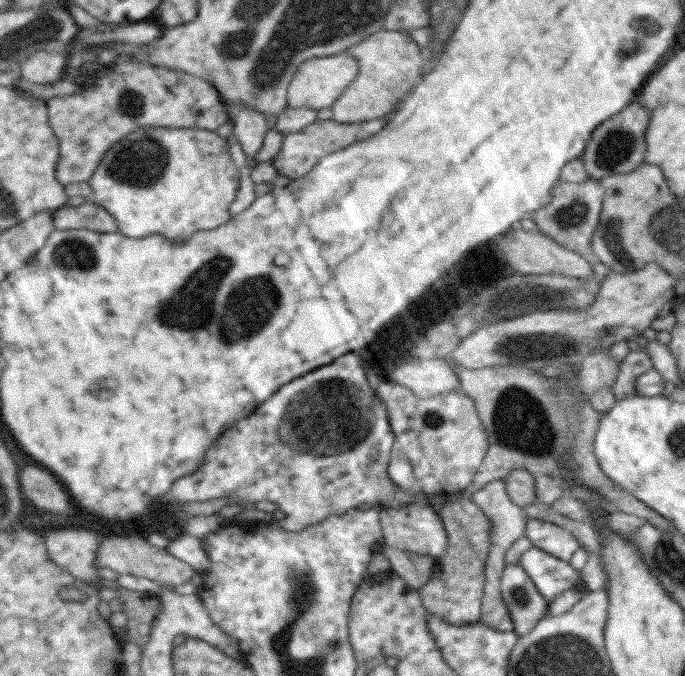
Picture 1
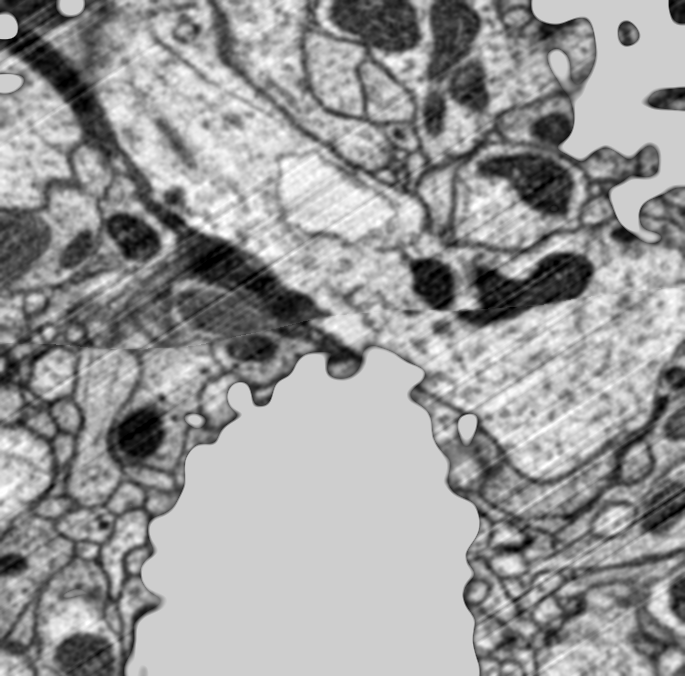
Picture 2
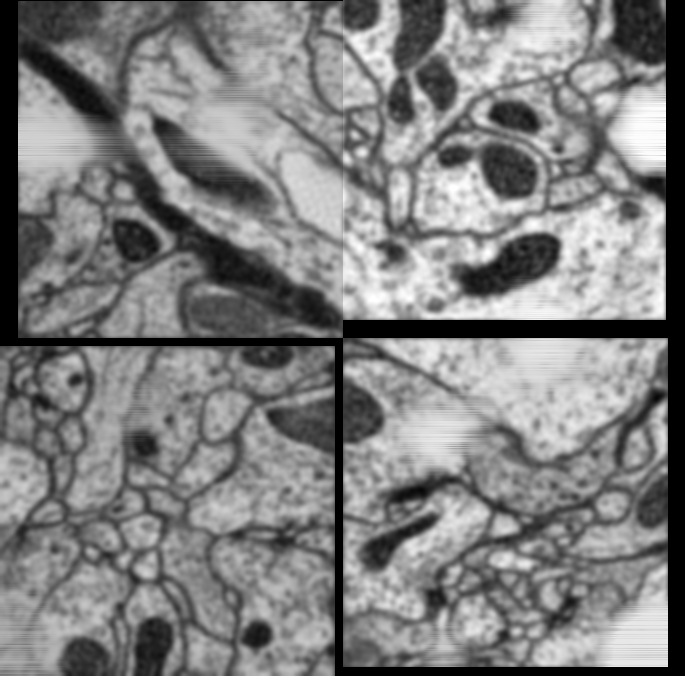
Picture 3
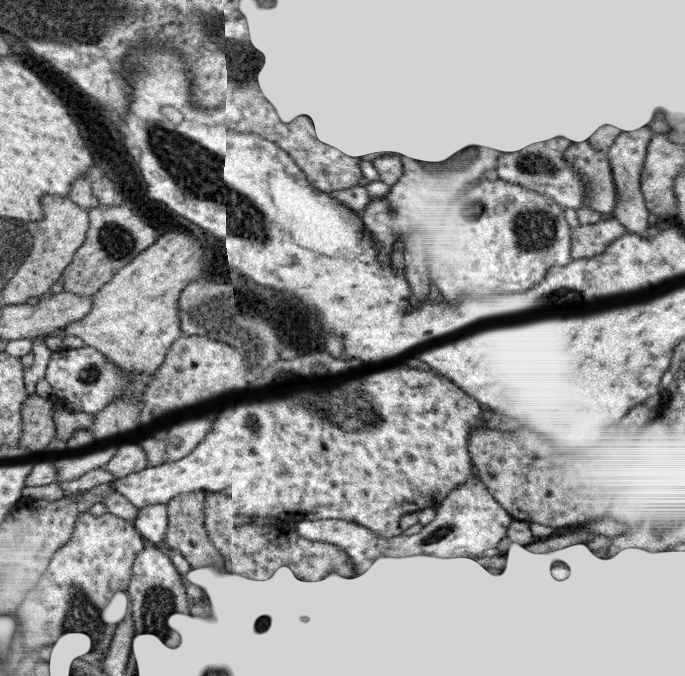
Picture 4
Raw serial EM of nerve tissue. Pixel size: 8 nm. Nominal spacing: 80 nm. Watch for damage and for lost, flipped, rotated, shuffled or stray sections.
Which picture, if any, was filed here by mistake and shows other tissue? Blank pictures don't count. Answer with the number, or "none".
none

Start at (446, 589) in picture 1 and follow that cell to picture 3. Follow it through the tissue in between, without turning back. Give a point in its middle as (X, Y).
(184, 551)

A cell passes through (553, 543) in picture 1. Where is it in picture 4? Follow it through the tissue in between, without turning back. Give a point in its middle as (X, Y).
(362, 445)

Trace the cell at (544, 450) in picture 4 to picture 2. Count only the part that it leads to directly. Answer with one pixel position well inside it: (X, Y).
(517, 497)

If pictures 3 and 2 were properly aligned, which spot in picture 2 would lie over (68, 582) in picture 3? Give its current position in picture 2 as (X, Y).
(61, 575)

